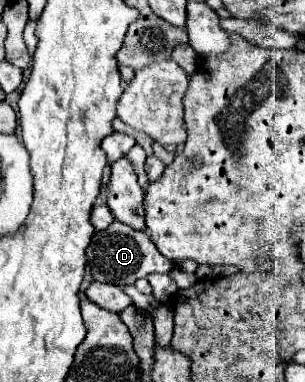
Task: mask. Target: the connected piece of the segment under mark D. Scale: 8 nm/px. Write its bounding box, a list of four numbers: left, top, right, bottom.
[86,220,174,286]

